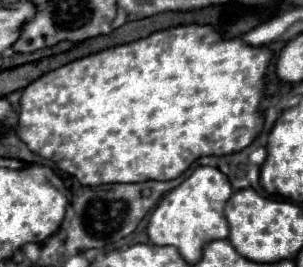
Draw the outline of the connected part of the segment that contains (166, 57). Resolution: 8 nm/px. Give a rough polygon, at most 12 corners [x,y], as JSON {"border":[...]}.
{"border":[[176,26],[42,74],[16,134],[84,186],[250,146],[272,52]]}

